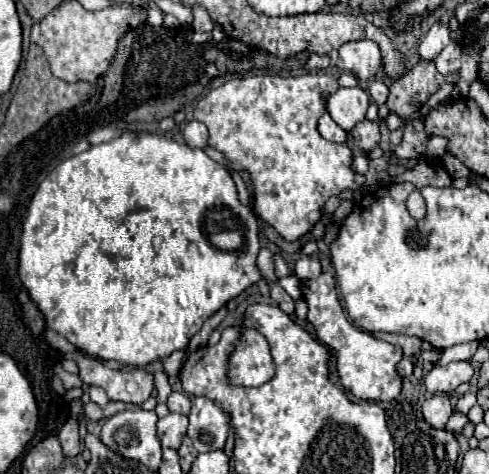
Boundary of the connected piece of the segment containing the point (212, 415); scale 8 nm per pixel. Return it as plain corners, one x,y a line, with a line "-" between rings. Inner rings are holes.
204,395
194,397
188,419
188,437
200,453
224,447
230,431
230,413
222,411
216,401

